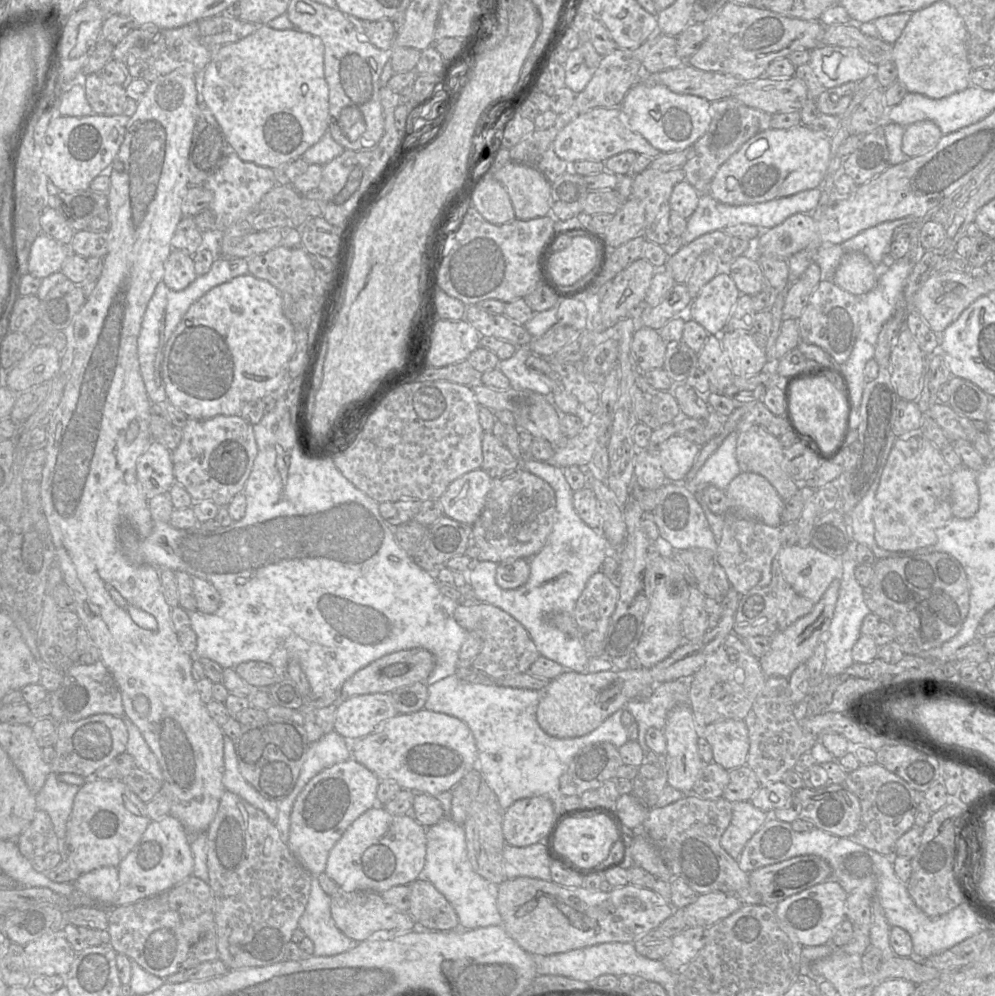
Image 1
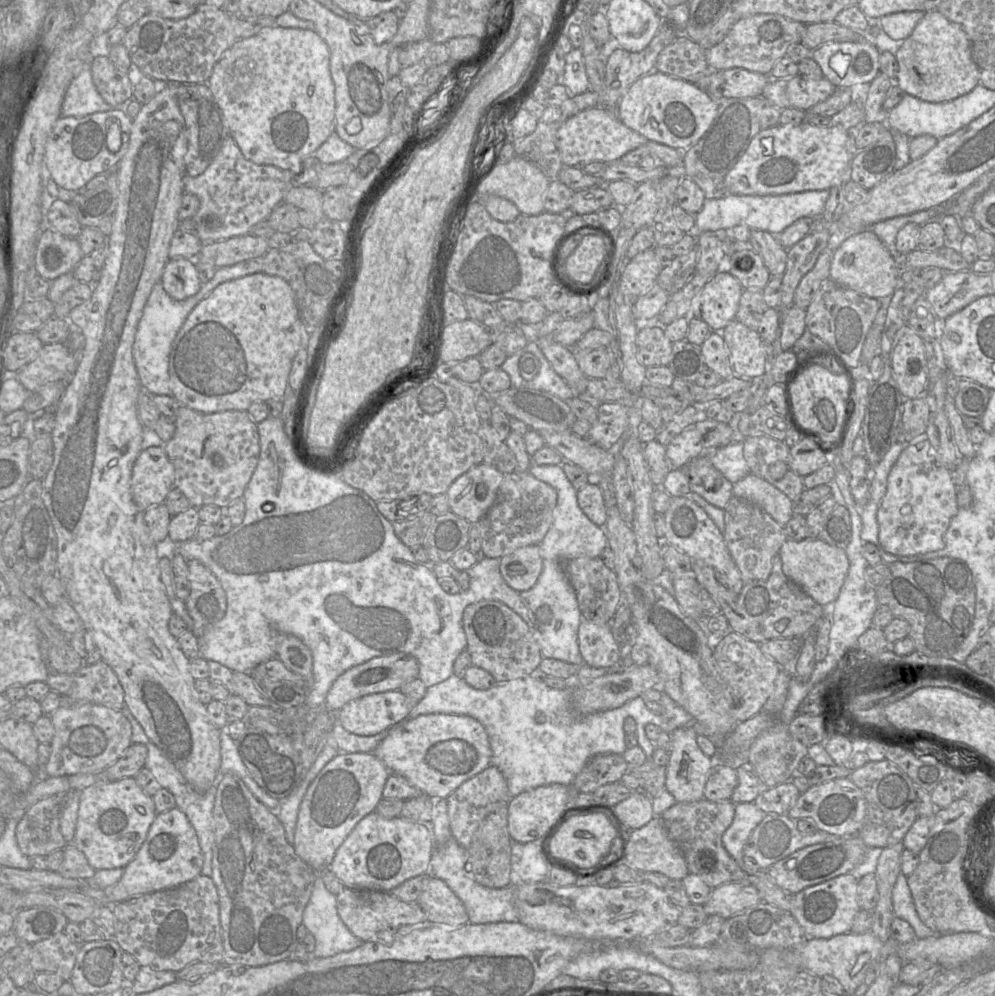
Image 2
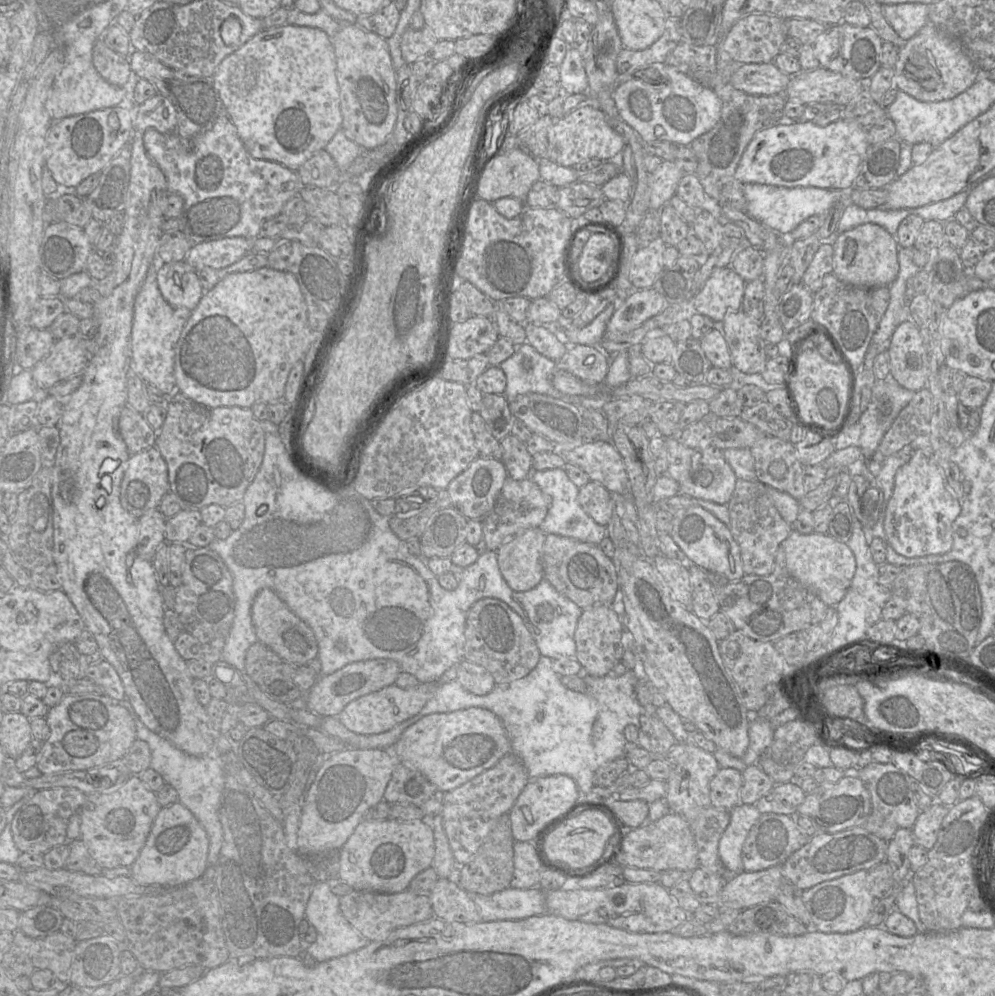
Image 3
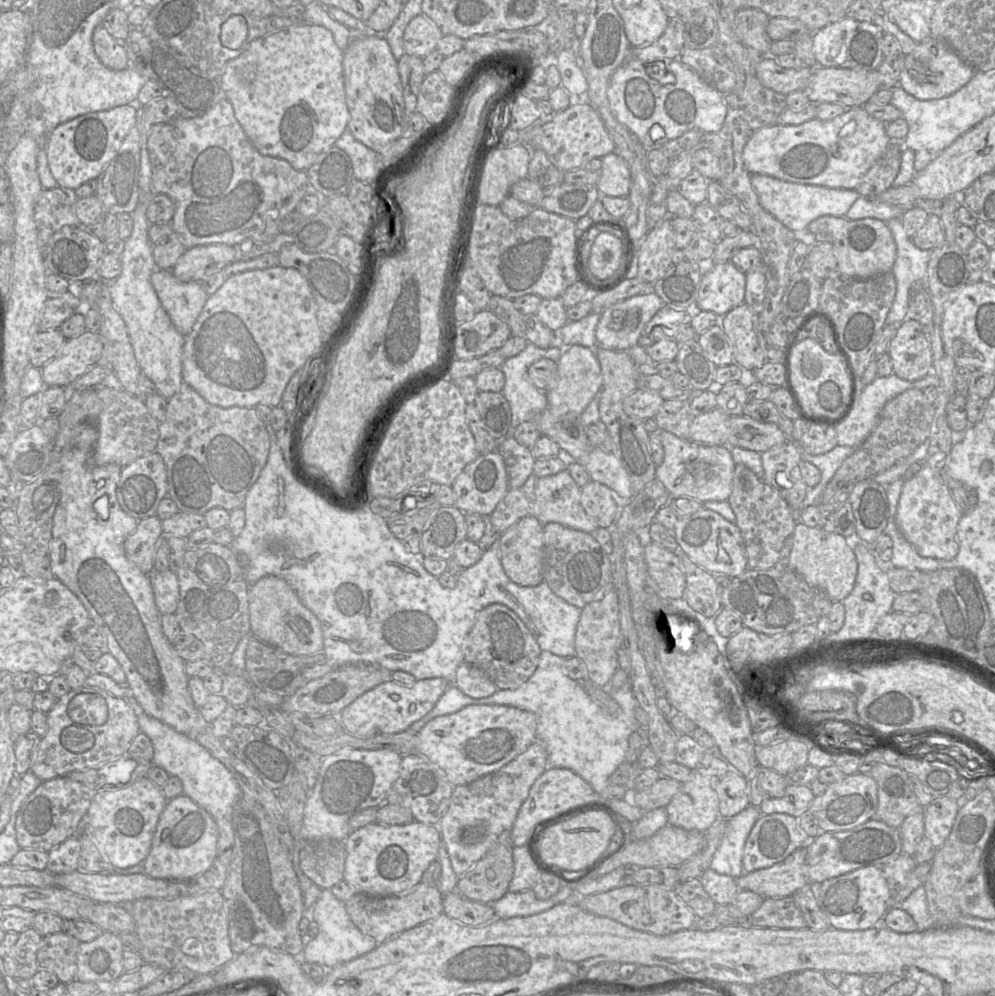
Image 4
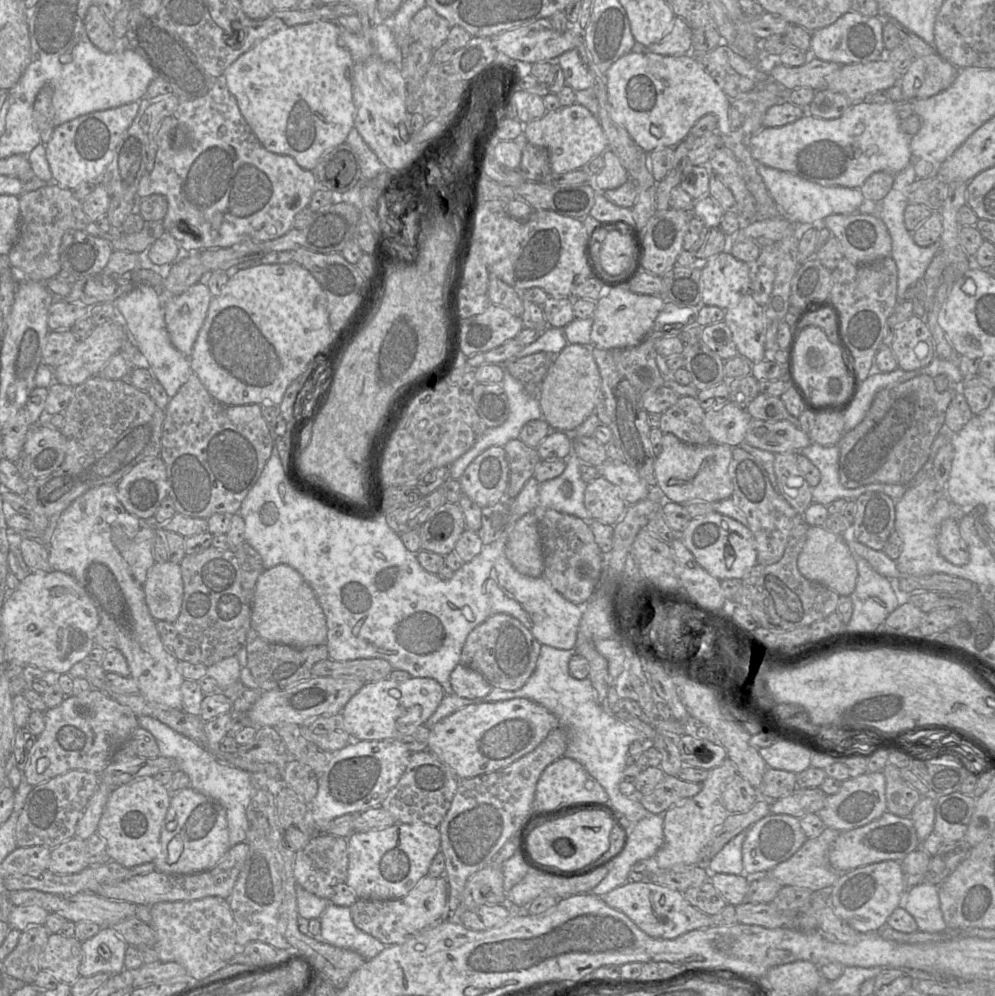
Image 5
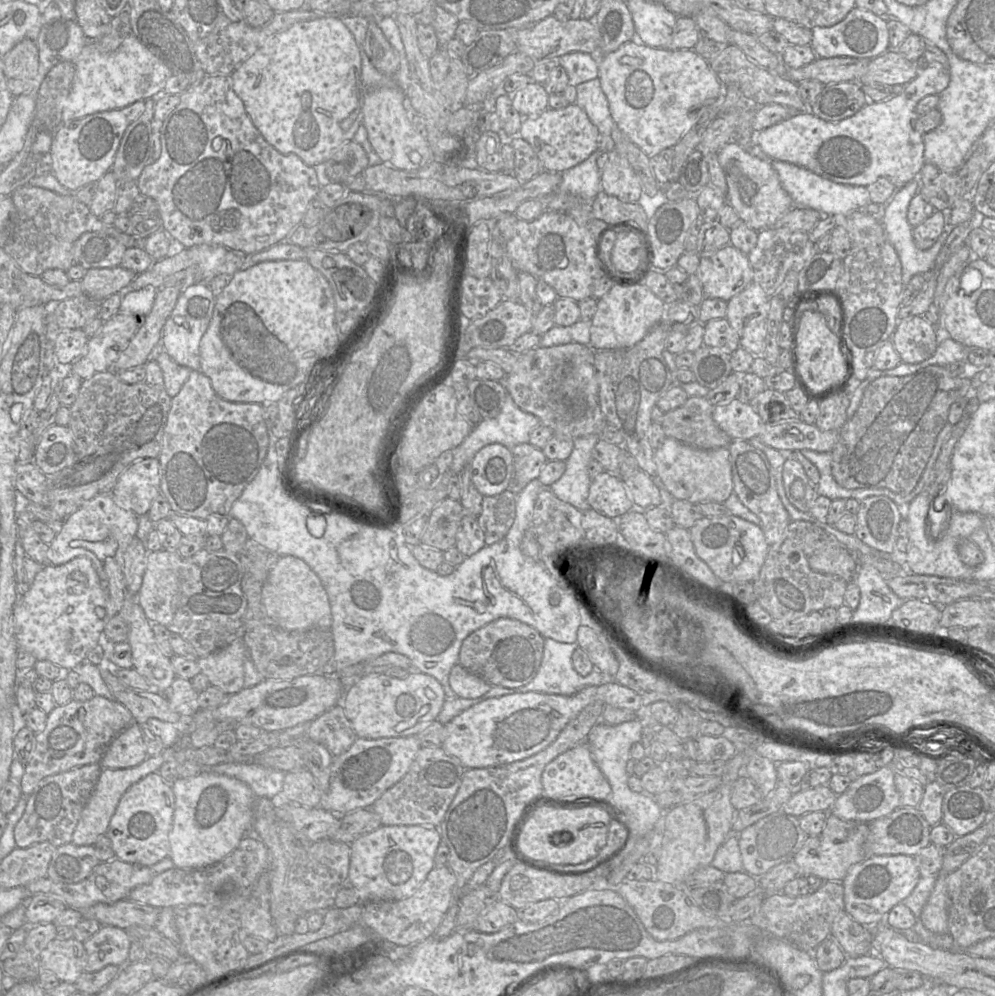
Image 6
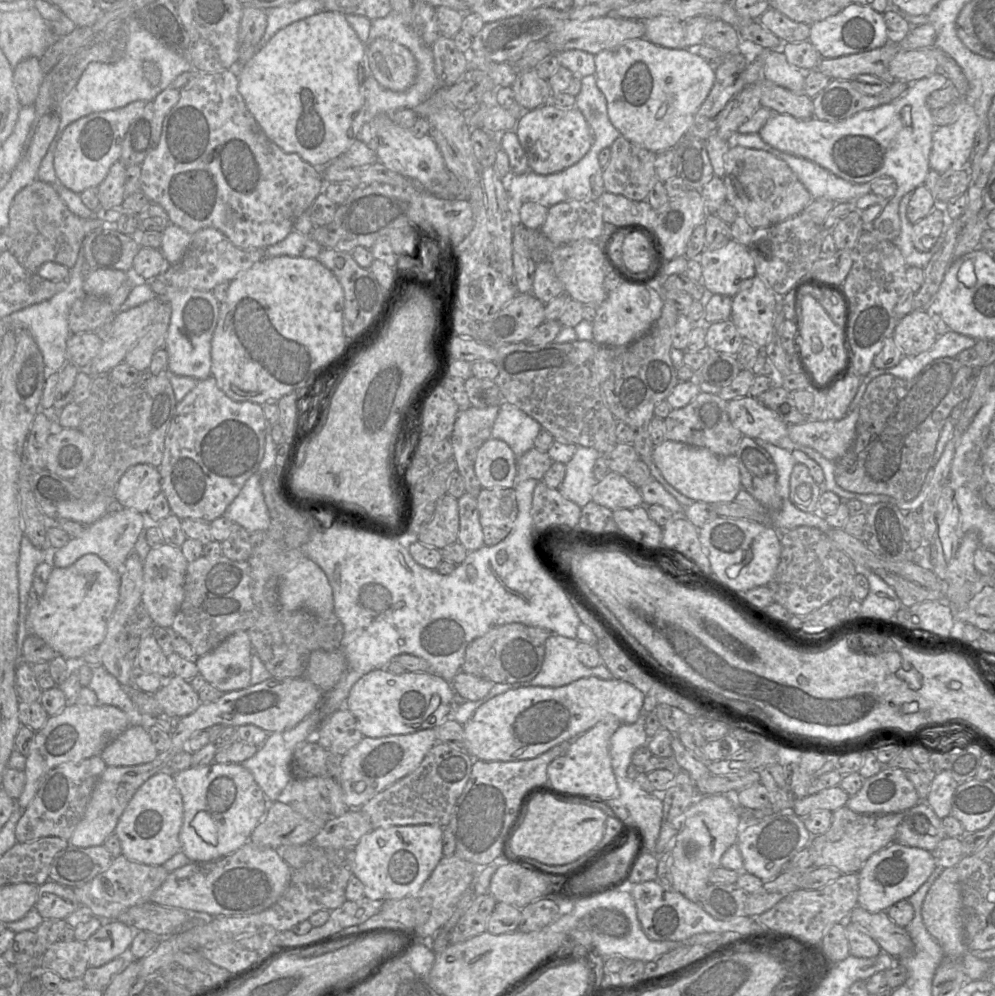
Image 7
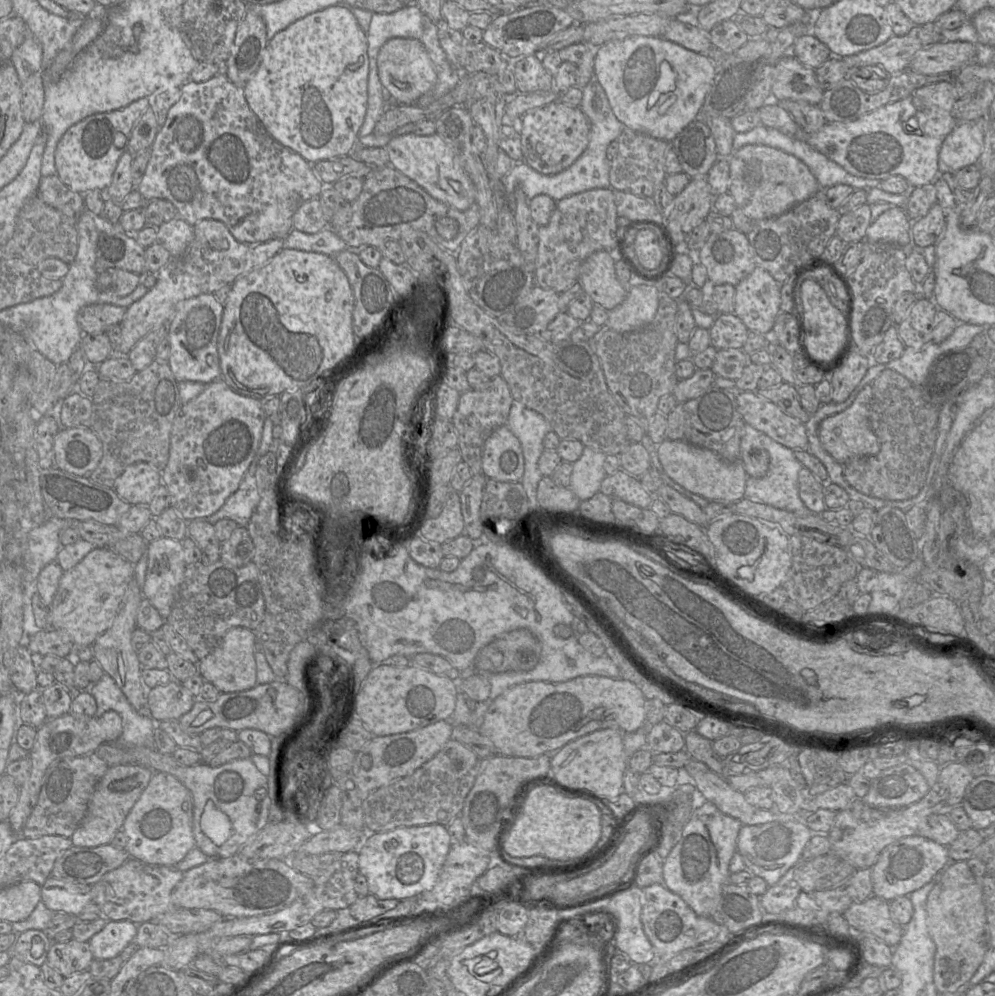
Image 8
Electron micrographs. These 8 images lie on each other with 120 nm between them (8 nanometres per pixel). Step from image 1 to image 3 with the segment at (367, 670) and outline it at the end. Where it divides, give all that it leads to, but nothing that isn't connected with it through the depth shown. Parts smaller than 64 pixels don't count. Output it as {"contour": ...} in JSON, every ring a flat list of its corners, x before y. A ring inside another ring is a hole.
{"contour":[[391,659,353,662,330,675,318,677,312,688,307,693,304,693,306,709,320,717,338,717,350,702,395,684,401,672,399,664]]}

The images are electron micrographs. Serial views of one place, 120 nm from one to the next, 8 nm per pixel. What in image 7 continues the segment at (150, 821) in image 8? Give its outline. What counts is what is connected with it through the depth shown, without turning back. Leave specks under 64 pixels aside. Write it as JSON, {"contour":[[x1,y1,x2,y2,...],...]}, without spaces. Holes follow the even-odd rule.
{"contour":[[161,771,146,780,135,792,120,816,114,834,121,843,122,855,149,866,162,866,181,851,179,832,183,822,182,796,173,777]]}

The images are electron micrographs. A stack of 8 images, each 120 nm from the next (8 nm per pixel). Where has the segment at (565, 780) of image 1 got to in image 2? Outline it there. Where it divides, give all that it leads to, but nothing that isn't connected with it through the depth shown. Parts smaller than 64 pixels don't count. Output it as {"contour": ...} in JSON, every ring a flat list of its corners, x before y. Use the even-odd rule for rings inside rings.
{"contour":[[597,754,587,760,572,786,578,792,593,793,602,785,619,782,627,768,628,763,620,754]]}

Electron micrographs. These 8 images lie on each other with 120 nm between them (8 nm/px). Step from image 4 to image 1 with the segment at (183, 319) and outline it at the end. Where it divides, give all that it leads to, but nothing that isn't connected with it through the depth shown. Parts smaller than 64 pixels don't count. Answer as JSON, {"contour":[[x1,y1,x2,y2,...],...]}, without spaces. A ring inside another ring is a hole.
{"contour":[[173,249,165,262,163,282,173,291,181,291,197,277,193,256]]}

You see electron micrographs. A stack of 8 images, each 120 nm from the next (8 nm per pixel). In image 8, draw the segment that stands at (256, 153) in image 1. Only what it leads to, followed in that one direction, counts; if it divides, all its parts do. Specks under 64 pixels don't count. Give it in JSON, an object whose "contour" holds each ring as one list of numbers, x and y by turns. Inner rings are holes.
{"contour":[[346,4,314,12,289,25,268,41,263,59,244,87,250,109,265,130,281,145,298,153,310,164,346,156,356,146,368,103,368,43]]}

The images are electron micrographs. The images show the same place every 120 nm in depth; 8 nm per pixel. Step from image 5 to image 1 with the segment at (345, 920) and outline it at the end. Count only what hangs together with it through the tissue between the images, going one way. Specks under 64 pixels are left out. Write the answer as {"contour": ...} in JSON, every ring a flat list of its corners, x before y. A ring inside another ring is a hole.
{"contour":[[312,875,308,903,298,926,314,943,314,956,333,956,355,948,359,942,347,937,335,925,331,916,331,898,320,887,317,875]]}

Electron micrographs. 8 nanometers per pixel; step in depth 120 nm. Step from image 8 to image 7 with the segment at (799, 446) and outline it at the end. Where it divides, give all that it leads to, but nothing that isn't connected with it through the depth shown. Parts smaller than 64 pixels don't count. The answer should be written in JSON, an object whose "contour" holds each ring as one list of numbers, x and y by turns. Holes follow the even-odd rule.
{"contour":[[750,395,727,402,727,412,732,425,744,436,760,438,787,449,796,449,788,437,788,425,771,409]]}

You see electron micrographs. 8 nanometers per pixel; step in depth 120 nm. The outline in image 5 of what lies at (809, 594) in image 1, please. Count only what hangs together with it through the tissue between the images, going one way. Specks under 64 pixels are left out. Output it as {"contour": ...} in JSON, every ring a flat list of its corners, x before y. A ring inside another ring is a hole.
{"contour":[[822,526,809,527,806,542,798,555,797,568,806,579,830,588,839,596,850,596,858,578,855,555,849,548,845,537,830,532]]}

